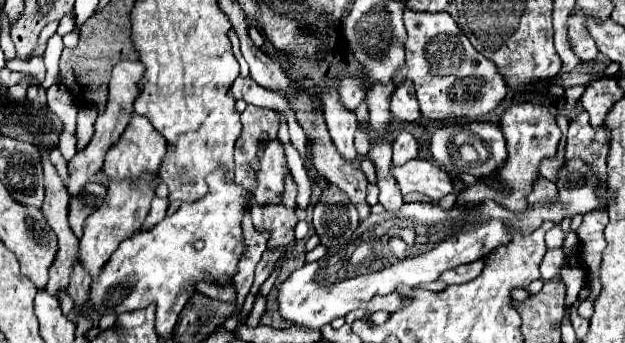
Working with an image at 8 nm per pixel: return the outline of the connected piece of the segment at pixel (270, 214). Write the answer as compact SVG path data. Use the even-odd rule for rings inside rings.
M287 177L281 205L267 205L267 207L253 205L251 209L255 229L271 233L269 247L287 247L287 255L295 245L293 229L299 221L297 215L293 213L295 197L297 197L297 185L293 183L293 177Z

